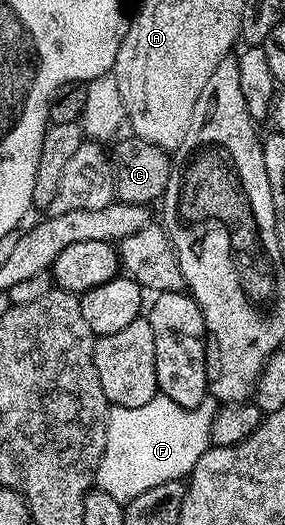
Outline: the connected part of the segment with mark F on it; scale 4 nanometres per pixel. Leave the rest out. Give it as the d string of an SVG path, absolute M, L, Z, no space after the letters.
M158 393L143 406L113 406L107 413L105 452L98 464L96 485L124 504L154 486L188 477L198 459L211 446L211 426L218 409L218 401L211 395L206 396L195 408L183 408L171 398L165 398L163 393Z

